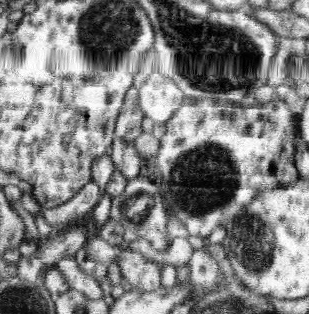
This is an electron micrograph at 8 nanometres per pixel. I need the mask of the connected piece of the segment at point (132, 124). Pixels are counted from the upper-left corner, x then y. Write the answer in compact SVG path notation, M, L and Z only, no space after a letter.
M129 88L115 122L114 134L127 141L134 141L142 133L141 122L144 117L138 94L137 88Z

